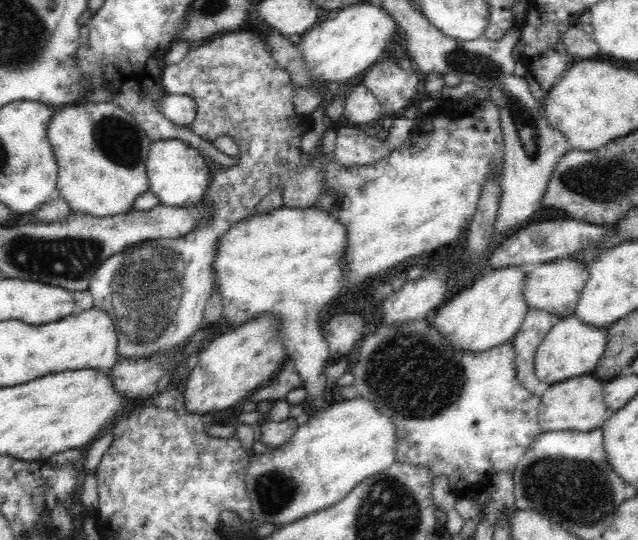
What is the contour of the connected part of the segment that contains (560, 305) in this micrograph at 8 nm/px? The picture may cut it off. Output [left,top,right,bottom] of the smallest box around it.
[523,257,589,319]

